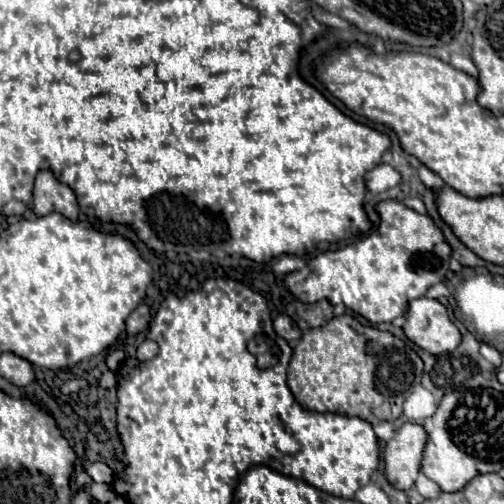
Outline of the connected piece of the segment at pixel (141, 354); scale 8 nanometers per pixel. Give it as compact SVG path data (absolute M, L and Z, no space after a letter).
M144 341L138 347L138 359L152 359L158 353L158 345L154 341Z

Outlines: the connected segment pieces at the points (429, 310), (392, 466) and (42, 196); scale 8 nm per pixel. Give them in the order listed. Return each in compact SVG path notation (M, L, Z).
M428 297L408 303L406 323L402 329L414 345L432 355L448 353L460 343L460 331L450 321L446 307Z
M404 423L384 449L384 475L400 491L408 491L418 473L420 457L426 445L426 433L420 425Z
M40 171L34 185L34 213L36 217L44 217L52 211L64 215L70 221L78 221L80 215L80 207L72 189L56 181L50 171Z

